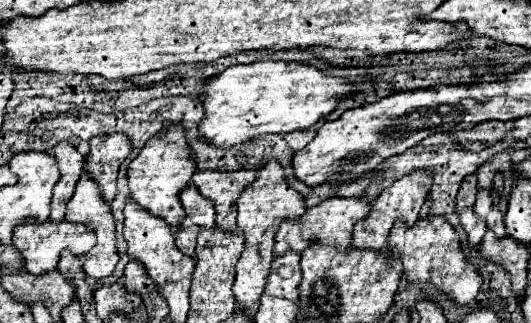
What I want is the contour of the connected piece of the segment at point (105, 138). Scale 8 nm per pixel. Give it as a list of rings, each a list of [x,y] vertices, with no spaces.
[[[122,133],[98,135],[90,141],[90,153],[86,157],[86,171],[98,183],[100,197],[112,203],[116,197],[116,175],[120,163],[130,155],[130,141]]]

